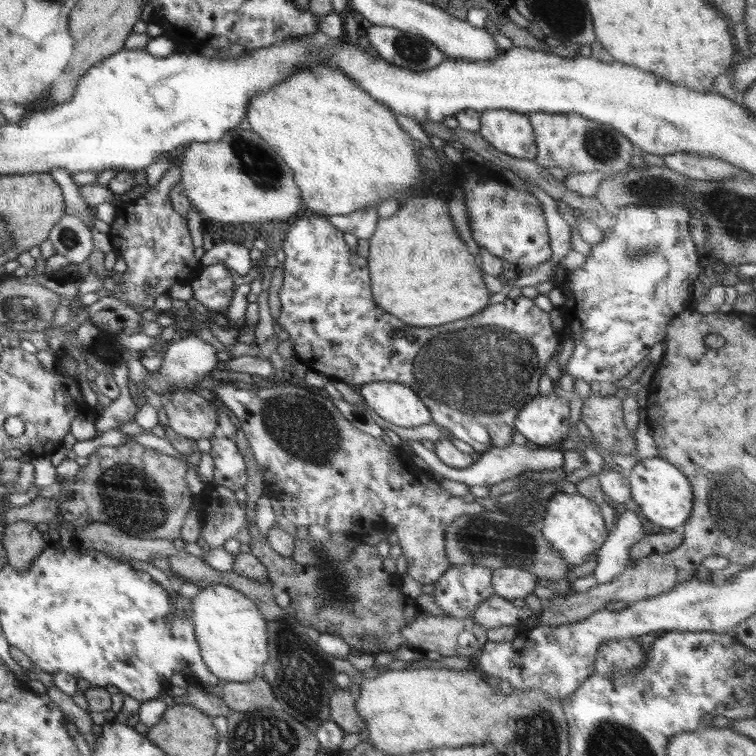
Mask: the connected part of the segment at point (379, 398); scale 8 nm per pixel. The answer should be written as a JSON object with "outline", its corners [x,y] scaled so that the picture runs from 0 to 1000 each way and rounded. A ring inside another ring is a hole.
{"outline":[[[503,504],[481,508],[472,516],[503,553],[520,562],[549,566],[569,561],[574,556],[567,541],[536,508]]]}

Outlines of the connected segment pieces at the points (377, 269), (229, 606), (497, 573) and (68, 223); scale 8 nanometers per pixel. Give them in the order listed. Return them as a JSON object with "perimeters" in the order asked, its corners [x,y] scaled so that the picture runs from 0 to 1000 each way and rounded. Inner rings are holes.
{"perimeters":[[[[553,261],[548,262],[548,265],[540,265],[540,270],[530,267],[526,280],[519,287],[501,288],[500,296],[497,296],[497,304],[495,304],[495,310],[492,310],[487,317],[488,339],[485,340],[485,351],[493,396],[497,398],[497,402],[503,402],[513,415],[524,418],[524,421],[528,421],[532,426],[548,433],[571,434],[601,426],[601,423],[619,421],[619,418],[624,418],[648,403],[648,393],[652,388],[648,388],[648,384],[643,380],[640,369],[638,369],[638,358],[630,351],[630,341],[622,336],[616,321],[610,316],[606,304],[598,296],[598,291],[595,291],[595,286],[593,286],[593,272],[590,272],[585,265]]],[[[291,771],[272,774],[254,791],[254,823],[267,873],[291,901],[325,902],[351,885],[357,868],[352,820],[316,780]]],[[[672,749],[652,755],[651,778],[653,784],[668,792],[694,791],[709,775],[709,761],[692,751]]],[[[89,282],[69,299],[62,316],[93,349],[108,349],[124,328],[119,302],[104,287]]]]}

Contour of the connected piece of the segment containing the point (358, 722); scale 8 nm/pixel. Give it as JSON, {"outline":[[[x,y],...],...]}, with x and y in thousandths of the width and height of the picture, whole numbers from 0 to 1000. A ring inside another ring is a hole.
{"outline":[[[443,910],[435,922],[438,952],[446,955],[458,970],[474,971],[484,966],[484,954],[471,940],[470,921],[460,911]]]}

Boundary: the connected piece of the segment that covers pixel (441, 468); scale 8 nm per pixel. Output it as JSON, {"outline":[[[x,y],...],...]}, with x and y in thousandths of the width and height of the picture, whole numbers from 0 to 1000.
{"outline":[[[542,583],[536,585],[544,590],[548,601],[553,606],[558,606],[566,615],[565,622],[579,627],[587,634],[597,634],[598,636],[611,638],[619,643],[649,643],[671,634],[685,631],[690,626],[697,623],[706,623],[717,626],[721,622],[731,623],[743,619],[746,615],[746,595],[738,590],[722,590],[722,593],[709,593],[702,589],[685,590],[683,587],[675,587],[668,593],[649,593],[644,598],[636,601],[635,607],[618,619],[597,619],[587,614],[581,607],[579,602],[573,597],[565,595],[558,586]]]}

